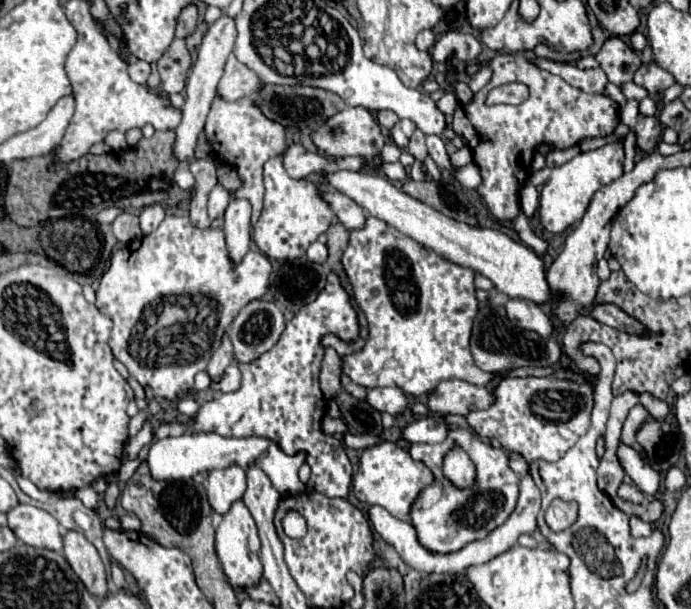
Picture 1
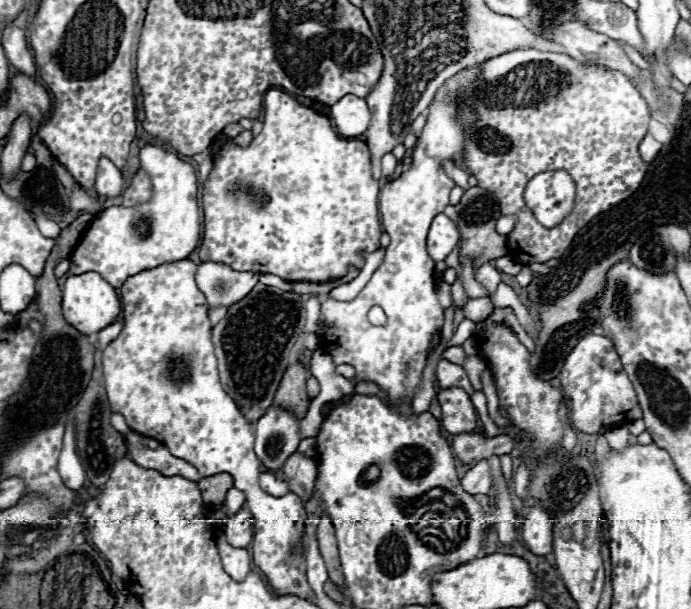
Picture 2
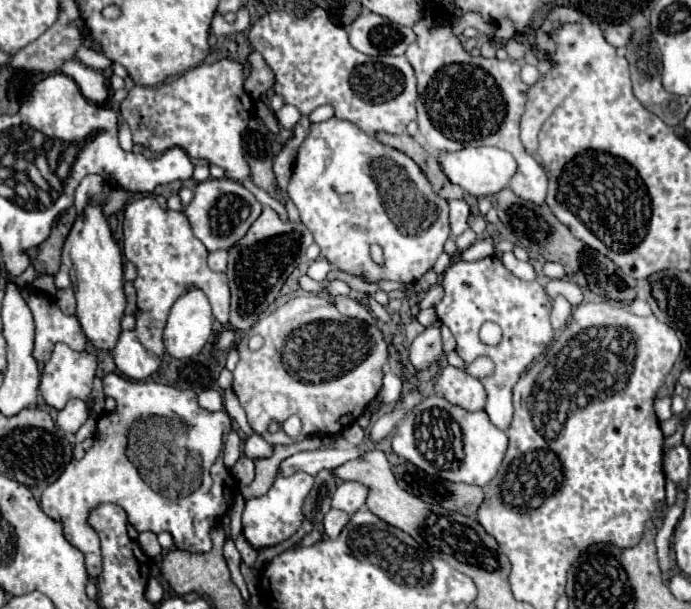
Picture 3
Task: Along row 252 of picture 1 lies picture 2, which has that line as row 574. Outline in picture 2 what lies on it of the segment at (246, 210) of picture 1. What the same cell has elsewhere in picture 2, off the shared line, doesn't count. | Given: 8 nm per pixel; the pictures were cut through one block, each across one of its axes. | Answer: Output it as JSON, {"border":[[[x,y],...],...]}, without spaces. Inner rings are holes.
{"border":[[[220,536],[218,538],[218,550],[220,550],[220,556],[222,556],[222,564],[224,564],[224,570],[234,578],[234,580],[244,580],[244,576],[250,572],[252,568],[252,558],[248,554],[246,548],[234,548],[234,546],[228,546],[226,538]]]}

